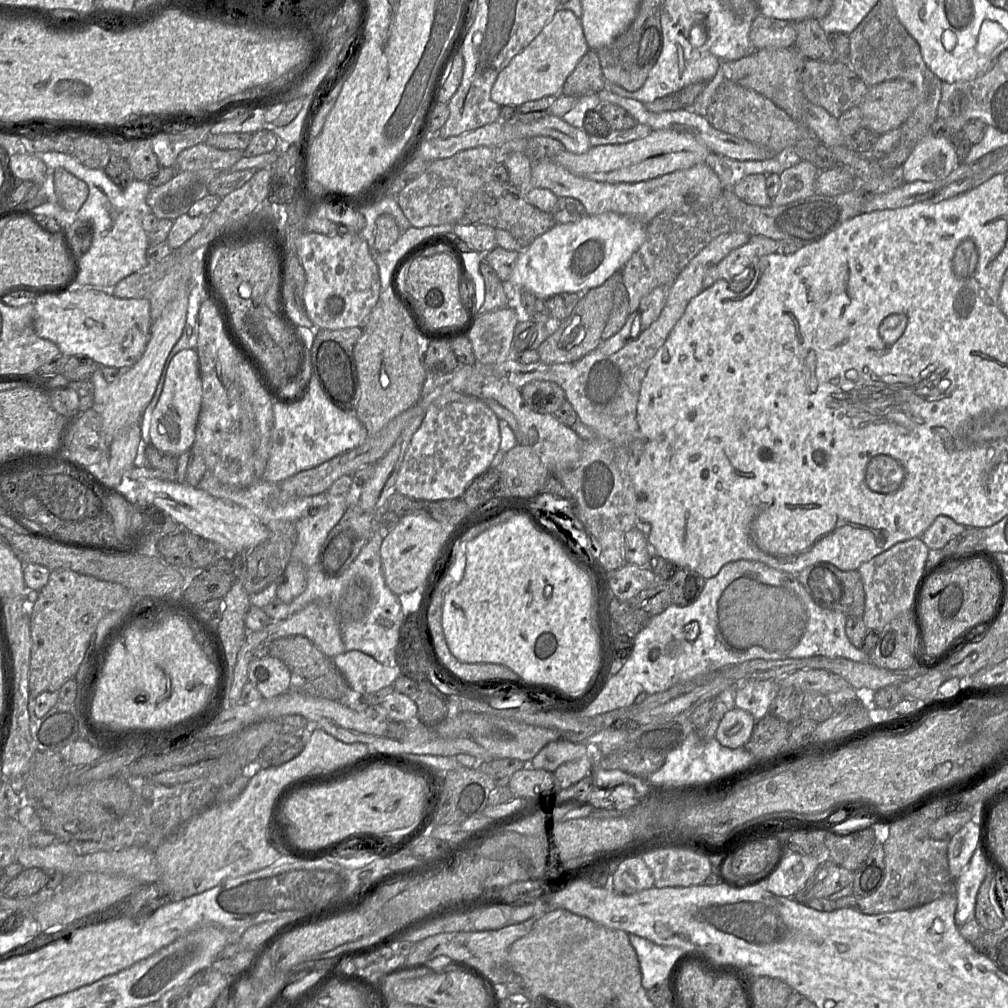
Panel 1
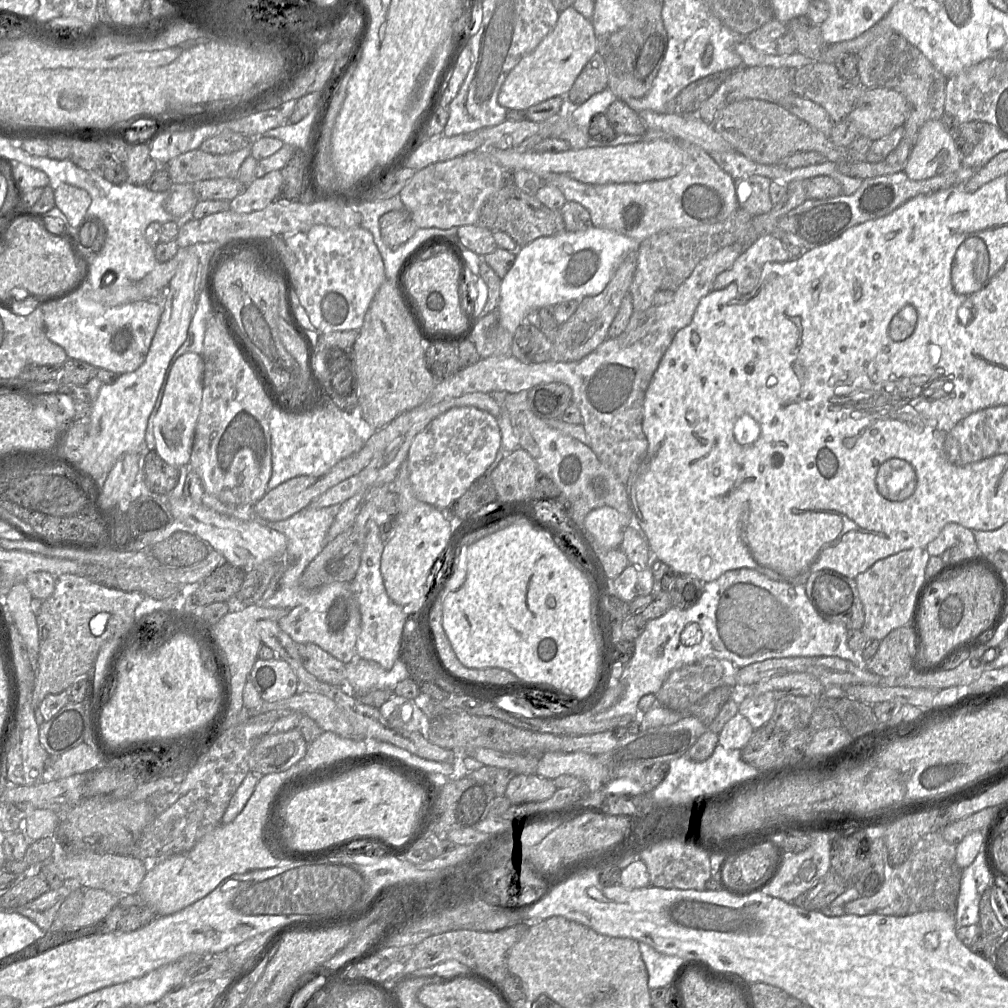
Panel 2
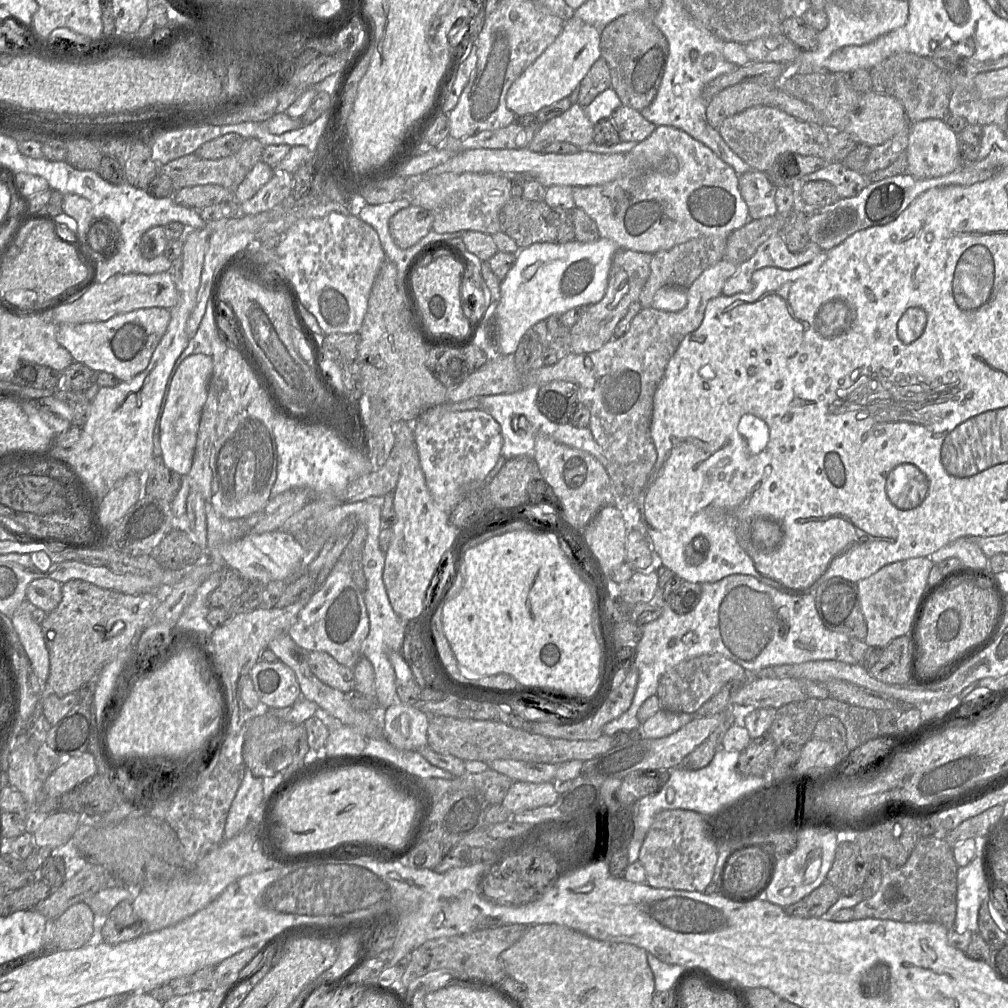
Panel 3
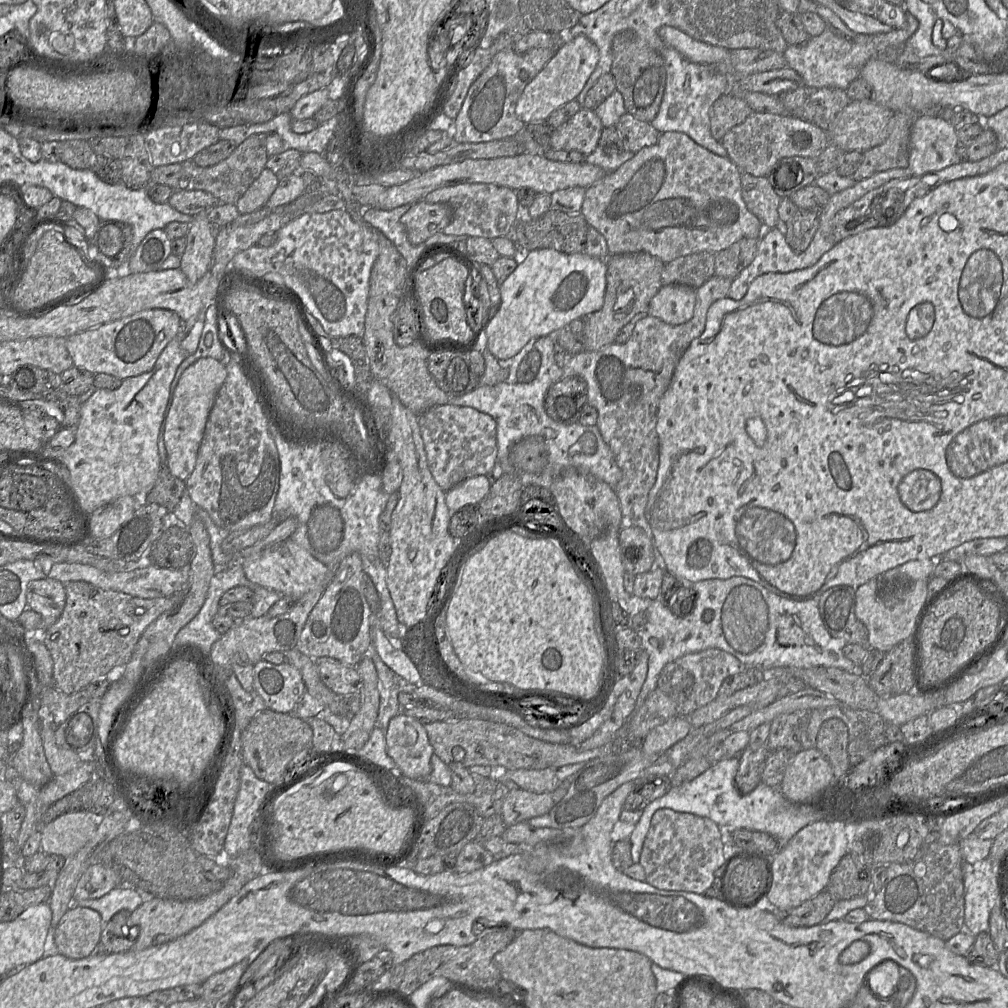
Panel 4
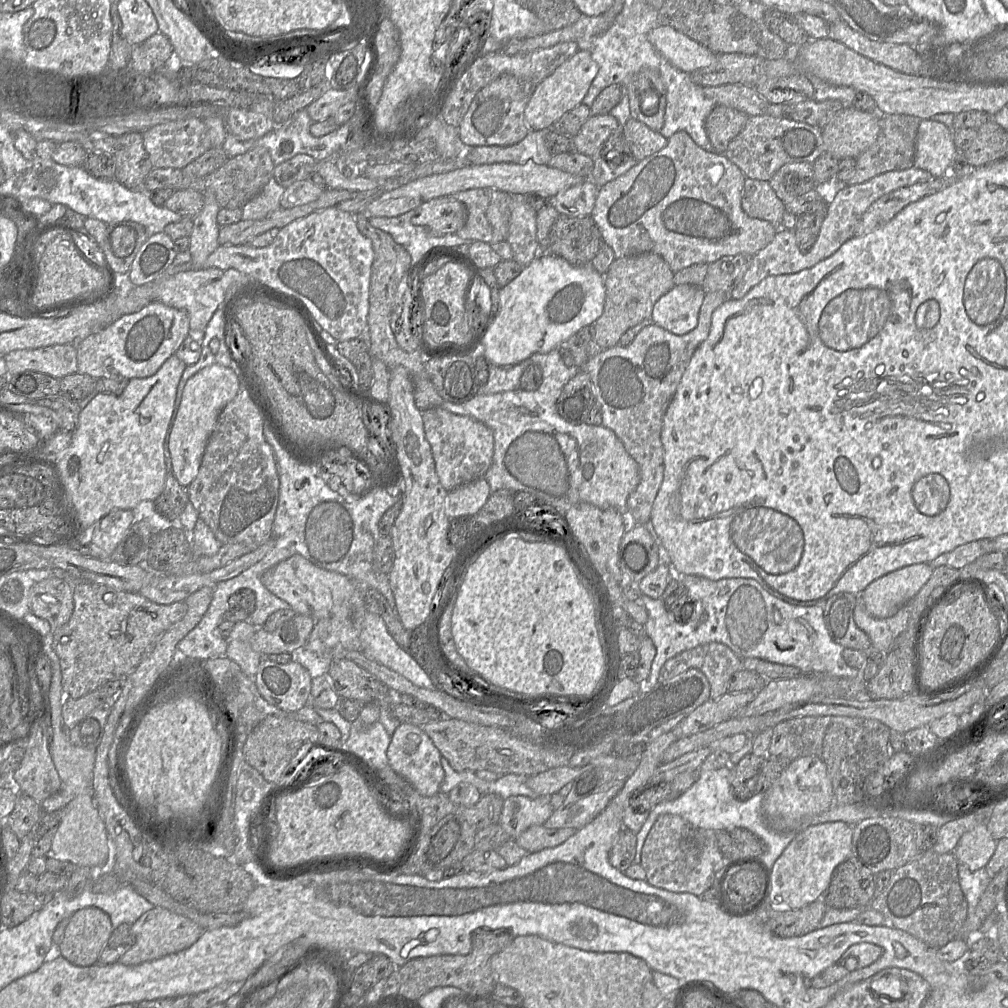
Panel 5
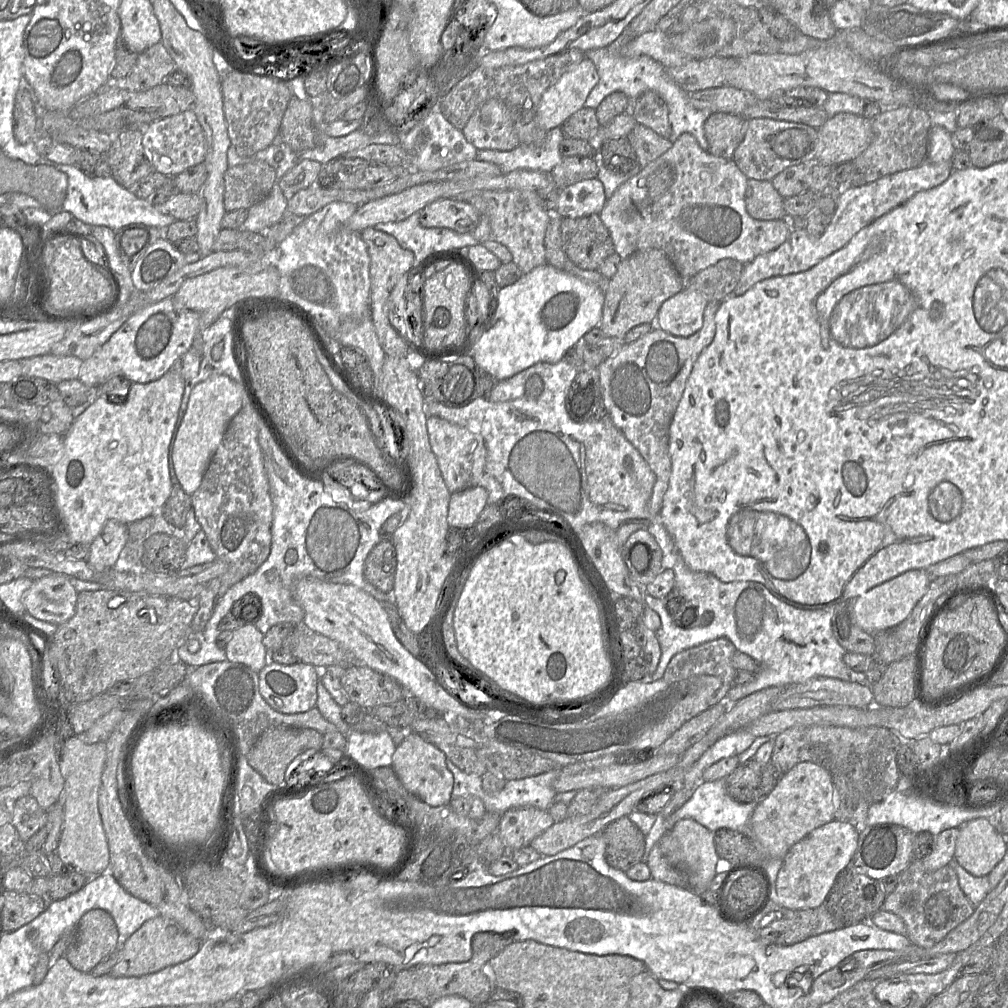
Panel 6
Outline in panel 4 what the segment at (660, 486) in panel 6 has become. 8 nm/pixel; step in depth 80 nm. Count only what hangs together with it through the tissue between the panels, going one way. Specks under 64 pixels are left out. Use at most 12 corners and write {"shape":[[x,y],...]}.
{"shape":[[731,279],[694,314],[647,315],[625,343],[569,355],[622,471],[622,514],[645,517],[660,462],[659,402]]}

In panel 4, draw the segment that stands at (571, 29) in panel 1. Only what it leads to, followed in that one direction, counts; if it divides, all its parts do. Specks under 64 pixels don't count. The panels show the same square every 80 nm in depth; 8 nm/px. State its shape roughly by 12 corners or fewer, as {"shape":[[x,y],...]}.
{"shape":[[571,33],[524,88],[516,116],[546,122],[576,100],[597,46]]}

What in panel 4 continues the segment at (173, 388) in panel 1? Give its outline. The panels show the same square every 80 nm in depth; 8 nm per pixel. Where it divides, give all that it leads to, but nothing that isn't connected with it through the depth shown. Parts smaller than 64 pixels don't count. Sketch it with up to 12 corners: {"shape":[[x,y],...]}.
{"shape":[[225,365],[182,373],[165,419],[167,467],[186,481]]}

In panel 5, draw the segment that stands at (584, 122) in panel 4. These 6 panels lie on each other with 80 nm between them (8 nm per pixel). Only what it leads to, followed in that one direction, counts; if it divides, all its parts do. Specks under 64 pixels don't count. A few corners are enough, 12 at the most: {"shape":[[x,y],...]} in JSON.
{"shape":[[592,115],[572,137],[572,151],[600,154],[621,133],[612,115]]}

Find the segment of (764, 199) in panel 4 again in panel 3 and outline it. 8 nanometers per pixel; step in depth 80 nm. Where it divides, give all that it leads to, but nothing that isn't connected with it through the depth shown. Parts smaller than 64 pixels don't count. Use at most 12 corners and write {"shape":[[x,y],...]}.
{"shape":[[766,173],[739,176],[751,219],[778,214]]}

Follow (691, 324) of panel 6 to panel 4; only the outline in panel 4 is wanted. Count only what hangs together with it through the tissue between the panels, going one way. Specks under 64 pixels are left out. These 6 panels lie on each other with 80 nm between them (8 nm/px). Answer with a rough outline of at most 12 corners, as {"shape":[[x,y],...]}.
{"shape":[[662,286],[648,315],[671,325],[693,317],[695,288]]}

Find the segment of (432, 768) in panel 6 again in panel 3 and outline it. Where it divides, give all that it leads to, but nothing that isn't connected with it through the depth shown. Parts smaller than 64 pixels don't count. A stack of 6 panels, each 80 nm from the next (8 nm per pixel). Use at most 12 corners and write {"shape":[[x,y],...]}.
{"shape":[[395,702],[381,714],[384,737],[399,750],[428,746],[429,718]]}

